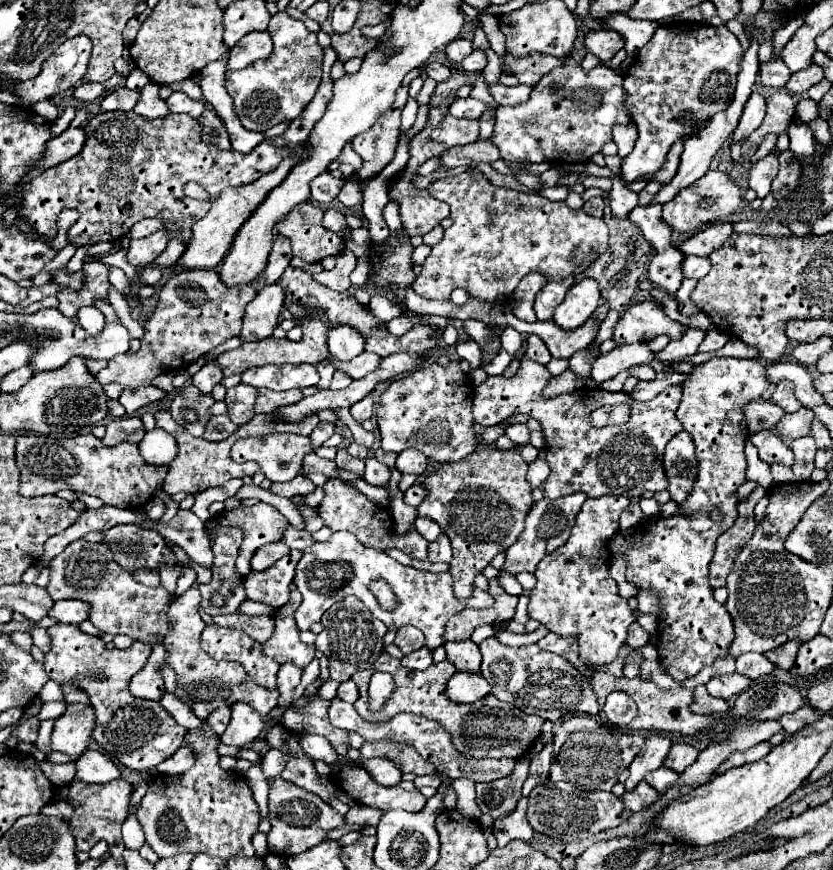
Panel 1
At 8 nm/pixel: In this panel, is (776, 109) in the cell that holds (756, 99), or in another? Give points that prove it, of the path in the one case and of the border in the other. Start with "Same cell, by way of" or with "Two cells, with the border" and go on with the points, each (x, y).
Two cells, with the border (742, 145), (763, 123), (766, 116), (767, 98)

